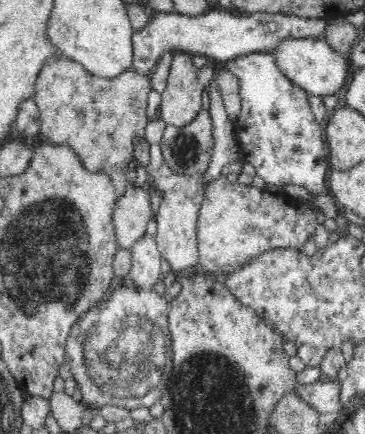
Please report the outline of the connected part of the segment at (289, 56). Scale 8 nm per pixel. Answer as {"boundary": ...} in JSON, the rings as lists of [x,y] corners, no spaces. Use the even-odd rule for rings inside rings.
{"boundary":[[[287,38],[277,45],[277,49],[271,54],[277,60],[279,70],[306,93],[315,96],[338,96],[349,77],[348,56],[336,53],[322,38],[315,39],[293,39]]]}

